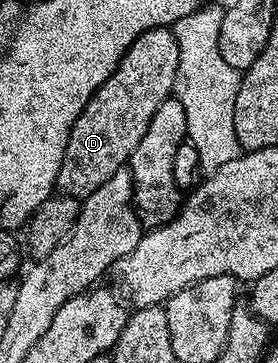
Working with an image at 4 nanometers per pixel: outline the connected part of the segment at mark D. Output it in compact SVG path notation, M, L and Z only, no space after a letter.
M152 28L135 38L135 42L131 42L111 78L107 78L107 82L99 86L99 90L87 102L87 106L71 126L67 146L63 150L63 162L57 175L58 193L84 198L99 190L99 186L103 186L103 182L107 182L107 178L111 178L115 170L128 165L135 146L139 146L143 134L147 134L147 126L151 123L155 110L159 110L162 102L174 95L173 83L178 66L179 42L175 42L169 28Z

